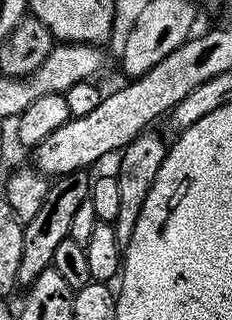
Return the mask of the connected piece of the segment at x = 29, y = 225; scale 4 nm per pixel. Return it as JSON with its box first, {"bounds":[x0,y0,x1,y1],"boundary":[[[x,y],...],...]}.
{"bounds":[16,172,90,287],"boundary":[[[87,172],[65,173],[62,177],[57,177],[49,184],[46,191],[46,200],[42,203],[42,208],[34,214],[34,219],[23,222],[24,238],[22,239],[22,259],[18,262],[18,275],[16,285],[27,287],[33,285],[42,275],[42,271],[52,268],[54,251],[62,239],[69,237],[70,223],[74,220],[74,214],[82,203],[88,200],[88,187],[90,177]]]}

